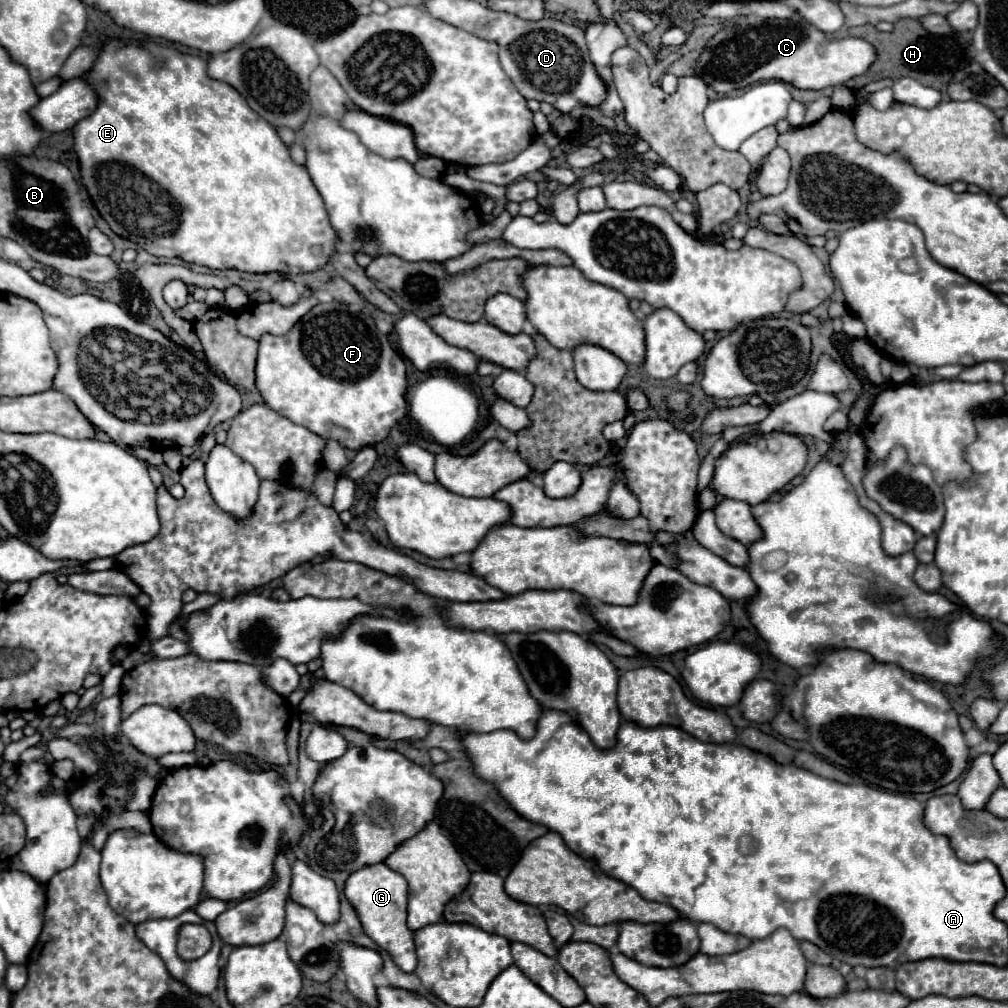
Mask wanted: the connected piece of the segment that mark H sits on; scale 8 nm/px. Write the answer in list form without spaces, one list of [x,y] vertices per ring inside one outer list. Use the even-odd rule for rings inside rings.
[[[901,19],[901,21],[897,21],[895,29],[891,33],[879,33],[873,25],[863,25],[863,27],[849,29],[849,35],[869,41],[877,51],[877,59],[867,69],[867,73],[863,73],[861,77],[853,77],[847,83],[849,89],[853,89],[853,91],[859,91],[863,85],[867,85],[871,81],[879,81],[879,79],[911,77],[911,79],[915,79],[915,81],[919,81],[923,85],[935,87],[937,91],[943,93],[943,101],[949,101],[947,85],[949,85],[953,73],[969,63],[967,49],[959,43],[959,39],[955,35],[947,35],[947,37],[931,35],[931,33],[927,33],[923,29],[923,25],[917,19]]]

